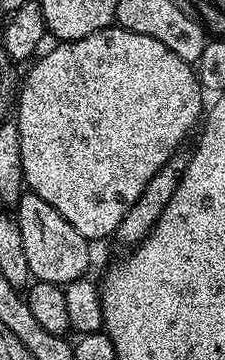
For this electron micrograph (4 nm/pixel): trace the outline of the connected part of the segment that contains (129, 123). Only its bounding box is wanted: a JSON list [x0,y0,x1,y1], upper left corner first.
[16,27,204,243]

